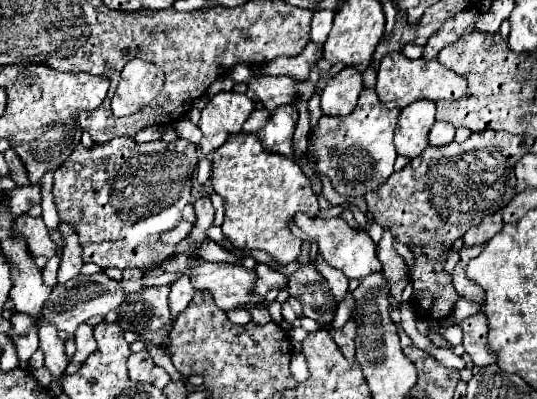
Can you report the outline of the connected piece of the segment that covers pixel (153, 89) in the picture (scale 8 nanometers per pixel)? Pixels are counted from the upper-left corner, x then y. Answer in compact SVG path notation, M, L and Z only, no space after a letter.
M139 58L127 62L113 96L113 114L131 116L145 108L163 88L163 72Z

